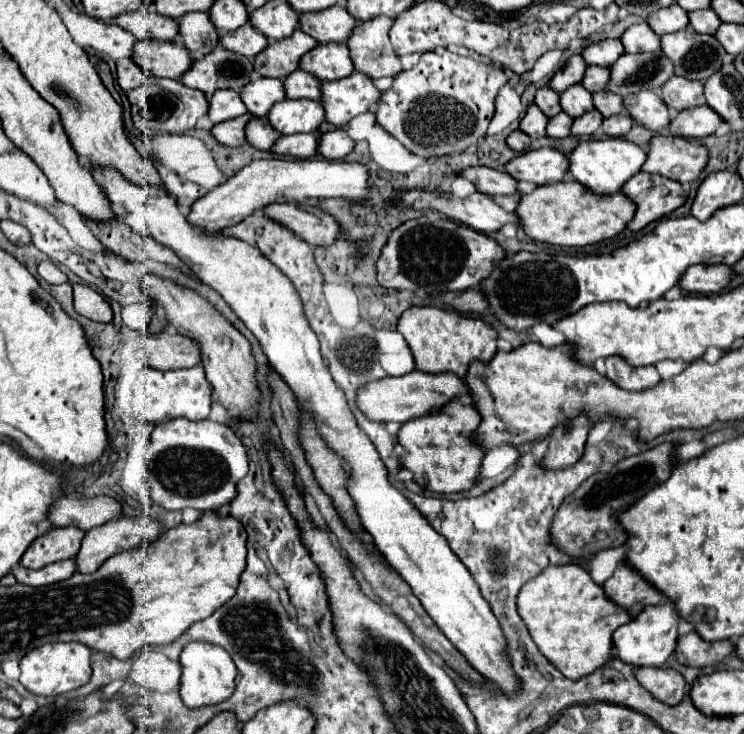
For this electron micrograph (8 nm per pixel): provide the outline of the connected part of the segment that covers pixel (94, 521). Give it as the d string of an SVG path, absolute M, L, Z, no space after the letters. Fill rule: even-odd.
M94 496L94 498L60 498L52 510L50 520L56 528L76 526L84 532L102 526L122 514L122 506L112 496Z

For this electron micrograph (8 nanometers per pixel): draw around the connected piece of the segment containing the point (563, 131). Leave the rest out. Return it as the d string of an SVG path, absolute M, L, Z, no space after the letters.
M560 112L548 122L546 136L548 138L566 138L570 134L570 126L572 126L572 118L568 118L568 114Z

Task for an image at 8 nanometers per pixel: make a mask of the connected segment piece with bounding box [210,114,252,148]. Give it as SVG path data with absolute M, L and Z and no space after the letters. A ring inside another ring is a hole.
M244 114L244 116L240 116L240 118L214 124L210 132L212 132L212 136L214 136L222 146L228 146L228 148L242 146L242 144L246 142L246 138L244 138L244 126L246 126L248 118L252 118L252 114Z

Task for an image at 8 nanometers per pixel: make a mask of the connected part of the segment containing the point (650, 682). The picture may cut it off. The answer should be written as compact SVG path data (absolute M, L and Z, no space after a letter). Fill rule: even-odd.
M642 666L636 668L636 678L654 698L660 698L660 702L678 704L684 698L686 680L674 668Z

